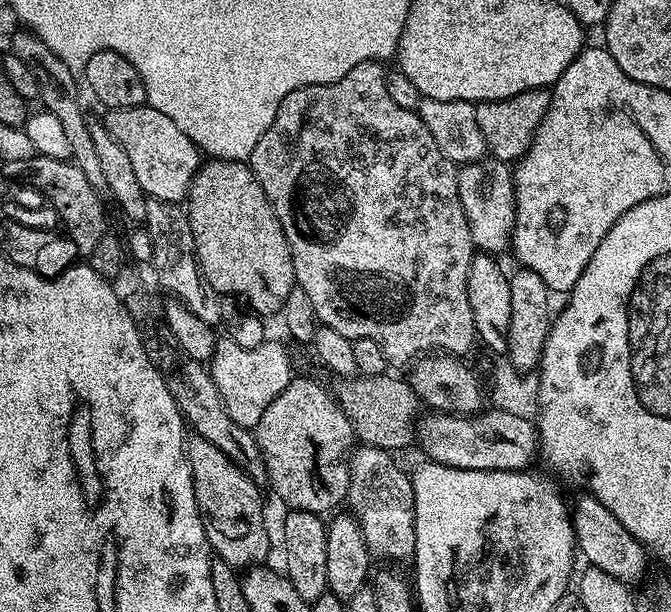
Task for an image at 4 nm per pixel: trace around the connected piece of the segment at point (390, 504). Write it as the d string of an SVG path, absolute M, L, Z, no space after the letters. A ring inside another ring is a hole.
M360 446L350 456L350 486L346 501L351 515L356 517L360 524L362 534L366 538L366 546L373 557L385 556L385 561L400 562L396 560L411 561L416 555L416 515L414 514L414 490L412 478L407 471L396 465L391 451L386 448L369 448Z

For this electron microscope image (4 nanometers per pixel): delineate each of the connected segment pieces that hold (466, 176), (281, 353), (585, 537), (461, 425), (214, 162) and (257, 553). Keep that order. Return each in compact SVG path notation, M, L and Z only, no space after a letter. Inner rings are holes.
M495 158L459 169L459 197L466 212L467 225L473 247L489 255L501 255L511 245L512 231L516 225L515 177L507 161Z
M227 338L216 341L216 349L210 361L210 371L214 378L214 386L218 386L218 394L234 422L238 426L255 429L258 418L262 418L266 406L286 390L286 386L294 379L292 360L288 352L272 338L265 339L262 346L254 346L254 350L245 350L238 342Z
M583 494L573 503L570 508L572 518L572 529L576 535L576 547L581 557L588 559L587 563L591 567L602 570L606 574L614 574L623 584L635 585L635 580L640 580L644 576L644 571L648 568L649 553L643 544L640 544L598 498L590 494Z
M435 410L421 415L414 429L415 439L424 447L424 456L436 464L462 470L502 470L523 472L538 456L538 433L535 423L497 410L485 410L474 416L457 416Z
M219 158L209 159L201 163L200 168L194 174L192 184L188 188L186 197L186 211L190 230L194 234L194 246L196 247L196 260L200 263L200 275L204 277L205 284L212 289L213 293L229 292L232 296L245 296L248 299L247 307L255 312L257 316L271 318L272 315L283 313L286 298L290 298L290 290L297 287L296 275L294 274L294 258L290 254L290 246L286 242L286 234L282 230L282 222L274 214L258 178L252 172L251 167L242 160L221 160Z
M193 435L186 447L194 482L194 498L198 502L200 515L204 518L208 546L215 559L226 562L237 570L263 565L272 544L268 541L268 524L264 521L261 485L229 456L222 454L222 450L214 446L214 442L206 442L206 438Z

